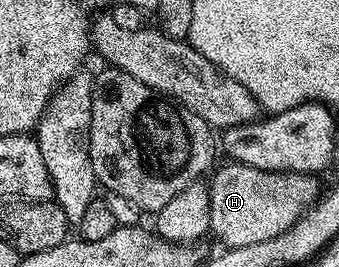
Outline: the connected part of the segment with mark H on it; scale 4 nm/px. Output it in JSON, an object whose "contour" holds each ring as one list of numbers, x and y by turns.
{"contour":[[228,160,225,163,225,166,217,165,211,171,212,182,207,183,210,200,208,229,211,237,225,242,223,245,228,248,236,245,253,246,262,240,284,234,321,193,317,179,310,174,279,174,250,168,241,162]]}

